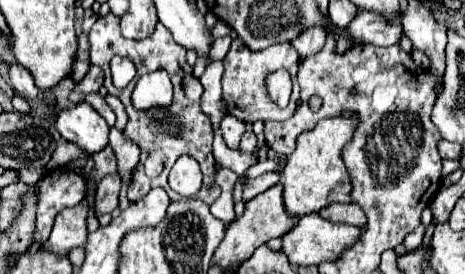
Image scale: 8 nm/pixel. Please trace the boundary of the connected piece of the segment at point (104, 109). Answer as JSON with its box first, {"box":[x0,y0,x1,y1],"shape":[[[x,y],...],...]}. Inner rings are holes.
{"box":[86,93,116,125],"shape":[[[90,93],[88,97],[86,97],[86,101],[106,119],[106,123],[108,125],[114,125],[114,121],[116,121],[116,115],[114,115],[114,111],[108,107],[108,103],[104,101],[104,97],[100,95],[100,93]]]}

